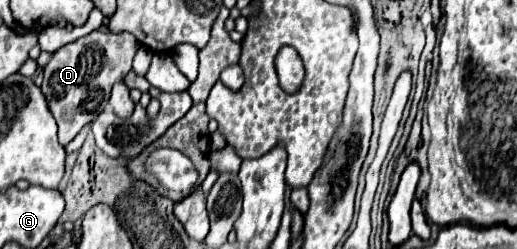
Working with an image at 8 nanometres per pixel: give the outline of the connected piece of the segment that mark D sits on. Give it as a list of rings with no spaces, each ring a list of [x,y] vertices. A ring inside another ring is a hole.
[[[90,32],[72,44],[62,46],[44,68],[42,92],[58,122],[58,138],[66,146],[84,124],[92,122],[108,104],[110,90],[132,70],[138,40],[130,32]]]

